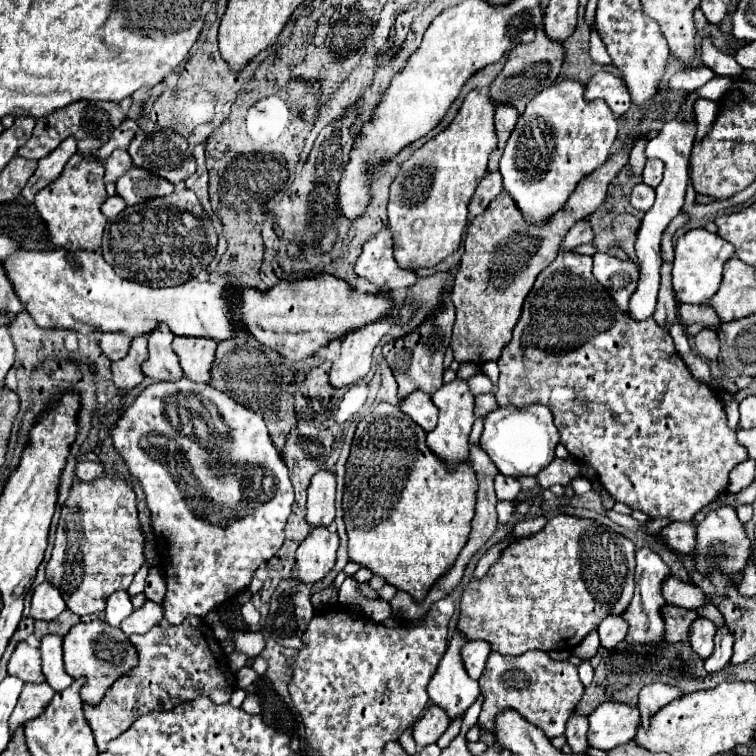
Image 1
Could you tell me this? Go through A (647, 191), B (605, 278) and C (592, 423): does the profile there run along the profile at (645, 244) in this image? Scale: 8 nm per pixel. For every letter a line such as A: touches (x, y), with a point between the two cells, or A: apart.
A: touches (653, 202)
B: touches (635, 287)
C: touches (636, 319)

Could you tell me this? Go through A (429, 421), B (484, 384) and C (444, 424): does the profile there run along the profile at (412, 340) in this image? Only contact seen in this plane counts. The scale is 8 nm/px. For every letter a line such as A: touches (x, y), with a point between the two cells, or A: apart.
A: touches (414, 391)
B: apart
C: touches (436, 389)

